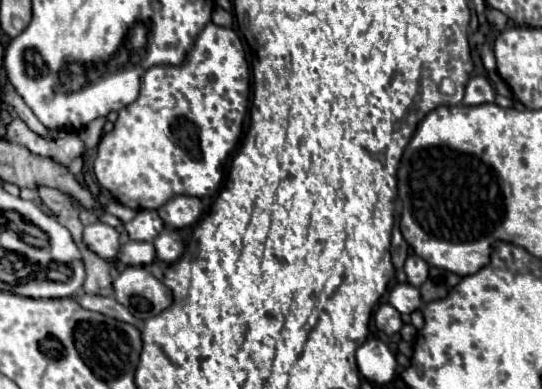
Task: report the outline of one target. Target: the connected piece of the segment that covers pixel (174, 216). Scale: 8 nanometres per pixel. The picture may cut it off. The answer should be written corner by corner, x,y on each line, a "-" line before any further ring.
177,195
159,209
159,215
167,227
183,229
195,225
201,217
201,211
203,211
201,199
195,199
191,195

